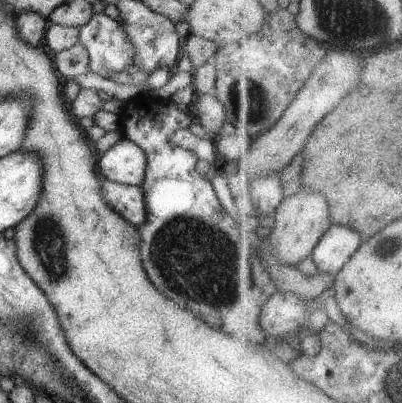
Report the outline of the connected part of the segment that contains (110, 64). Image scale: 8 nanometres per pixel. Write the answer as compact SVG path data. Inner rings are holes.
M94 13L92 18L79 28L79 41L89 52L89 72L109 78L114 73L121 73L133 64L135 46L128 38L124 27L105 13Z

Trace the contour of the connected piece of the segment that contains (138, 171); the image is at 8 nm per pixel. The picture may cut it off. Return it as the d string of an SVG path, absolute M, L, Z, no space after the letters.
M124 136L112 148L98 155L97 162L98 170L109 181L140 187L144 180L145 152Z

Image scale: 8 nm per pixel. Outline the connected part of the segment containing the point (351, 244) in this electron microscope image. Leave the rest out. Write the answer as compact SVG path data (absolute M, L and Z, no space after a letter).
M344 225L333 226L316 247L314 261L320 272L340 274L364 244L360 232Z

